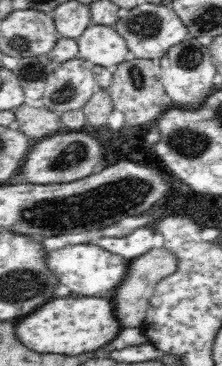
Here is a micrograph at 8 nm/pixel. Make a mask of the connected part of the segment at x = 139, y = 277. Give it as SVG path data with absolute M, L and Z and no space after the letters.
M152 248L144 255L131 260L124 279L114 289L116 295L114 295L114 305L112 306L116 309L119 325L124 328L140 328L156 286L160 280L172 275L174 271L176 271L176 256L172 256L172 252L168 252L164 248Z

